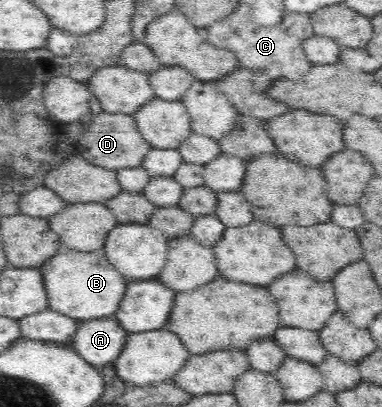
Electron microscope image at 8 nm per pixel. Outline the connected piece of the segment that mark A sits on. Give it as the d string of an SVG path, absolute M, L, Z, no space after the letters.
M113 317L81 324L71 340L71 348L89 365L109 364L124 350L129 332Z

